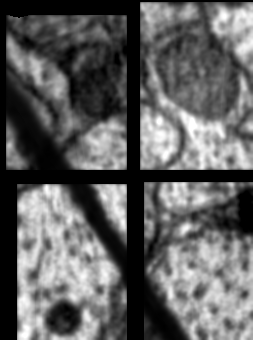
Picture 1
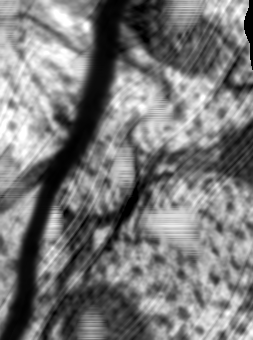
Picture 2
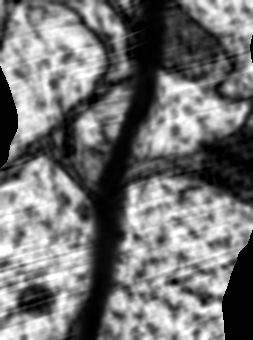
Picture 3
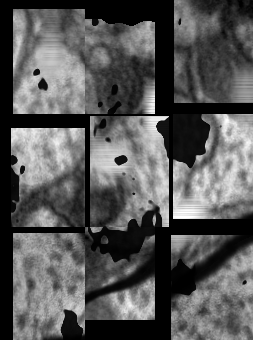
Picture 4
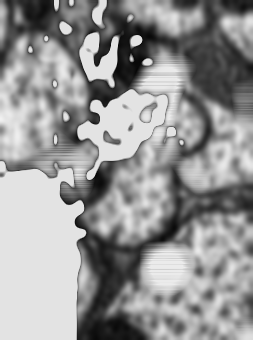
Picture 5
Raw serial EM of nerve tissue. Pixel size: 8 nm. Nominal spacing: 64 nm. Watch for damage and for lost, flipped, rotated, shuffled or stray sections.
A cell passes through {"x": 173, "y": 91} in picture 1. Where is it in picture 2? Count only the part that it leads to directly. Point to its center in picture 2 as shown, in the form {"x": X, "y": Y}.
{"x": 192, "y": 56}

